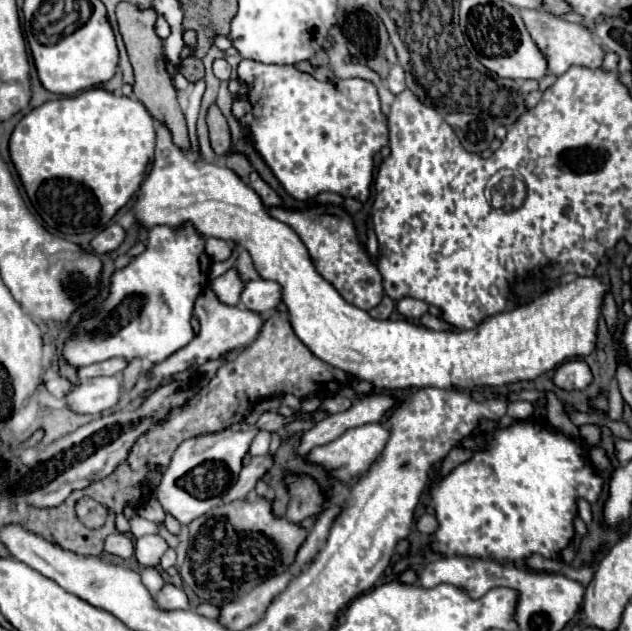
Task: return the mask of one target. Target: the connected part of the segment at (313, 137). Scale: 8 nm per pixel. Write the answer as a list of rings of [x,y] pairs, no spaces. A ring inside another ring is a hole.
[[[241,60],[237,74],[239,80],[249,86],[249,92],[235,100],[233,114],[239,118],[241,126],[247,128],[259,154],[265,158],[287,194],[295,200],[309,200],[321,192],[337,192],[367,202],[373,182],[375,154],[389,144],[387,120],[381,112],[377,88],[371,82],[351,78],[351,85],[343,81],[339,86],[333,80],[319,82],[311,74],[299,72],[295,66],[273,66],[253,60]]]

